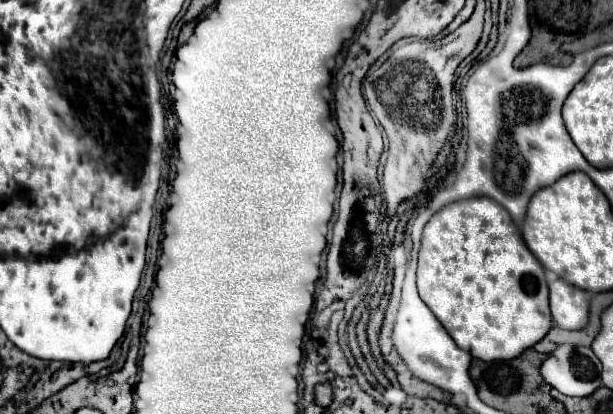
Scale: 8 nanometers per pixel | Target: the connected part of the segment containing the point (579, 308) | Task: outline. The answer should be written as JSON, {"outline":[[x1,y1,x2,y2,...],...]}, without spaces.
{"outline":[[565,280,549,284,549,302,553,324,565,330,583,330,589,314,589,294,581,288,569,286]]}

